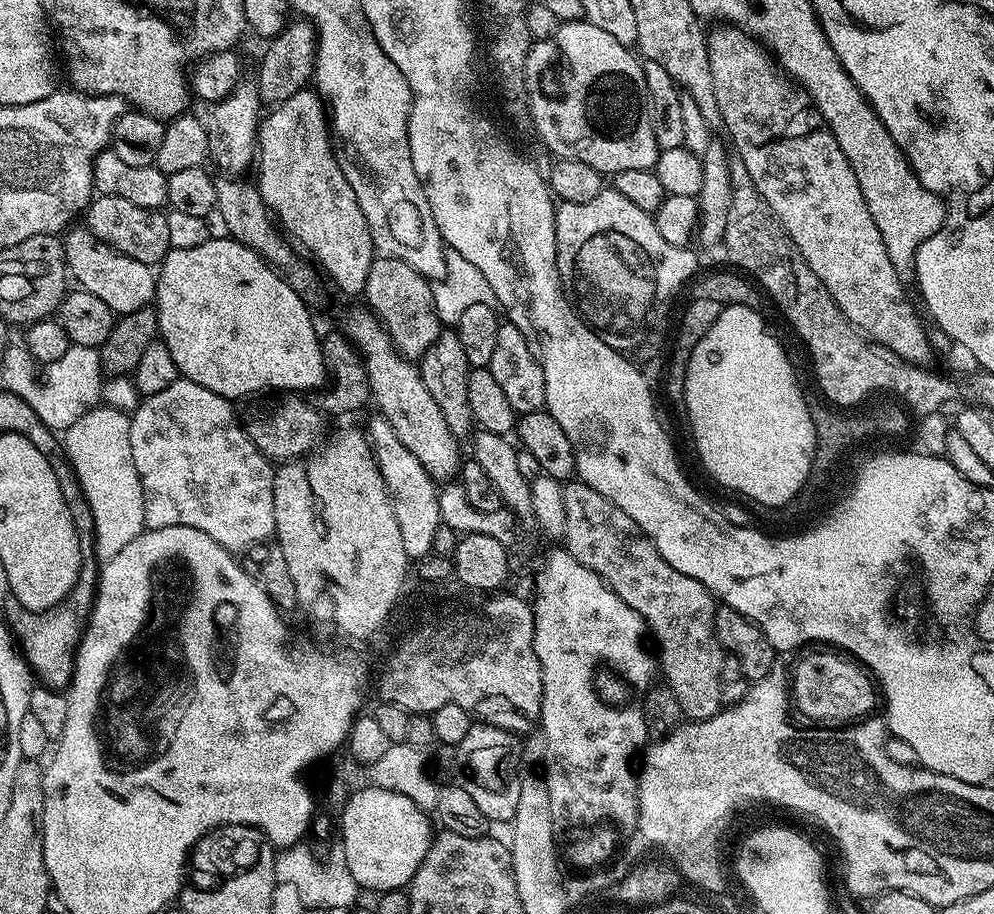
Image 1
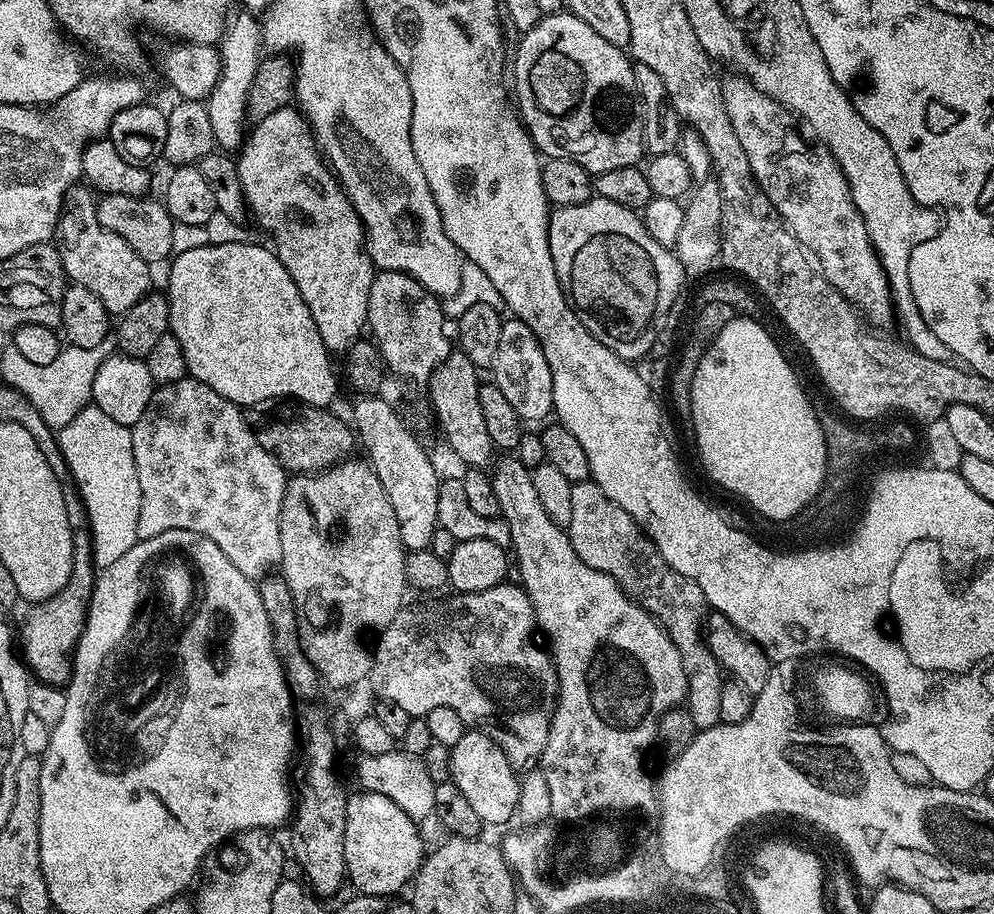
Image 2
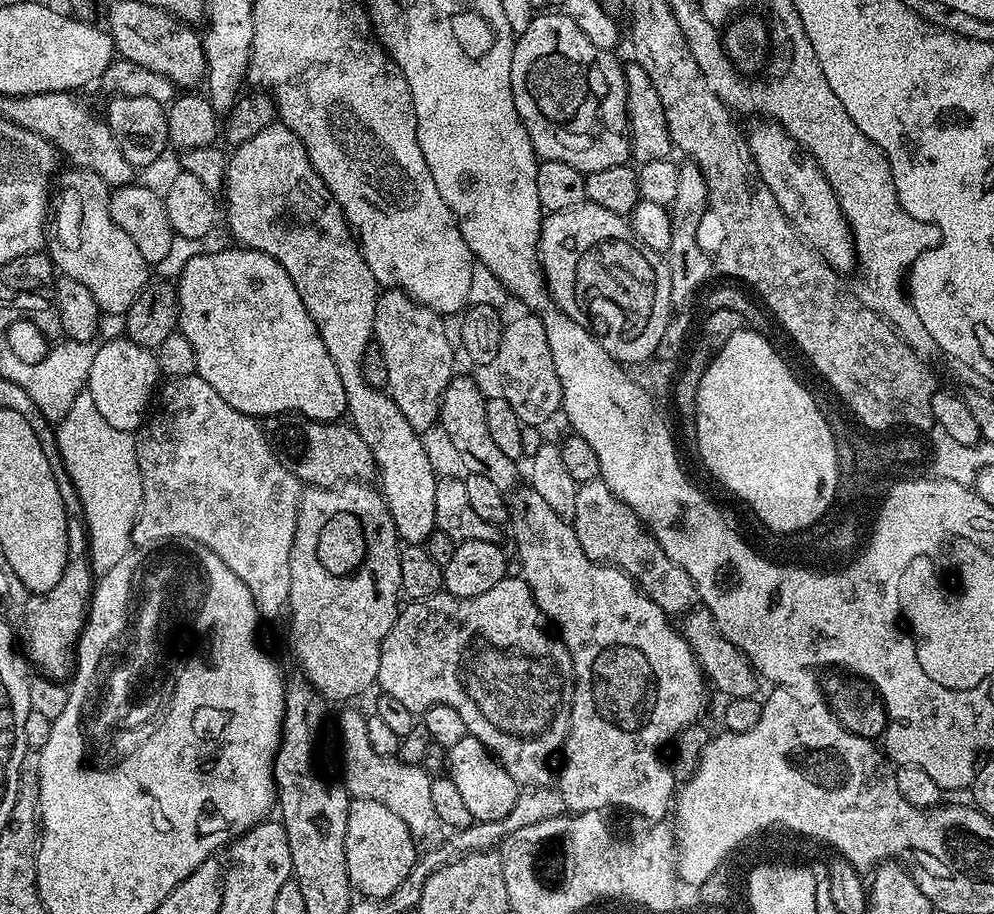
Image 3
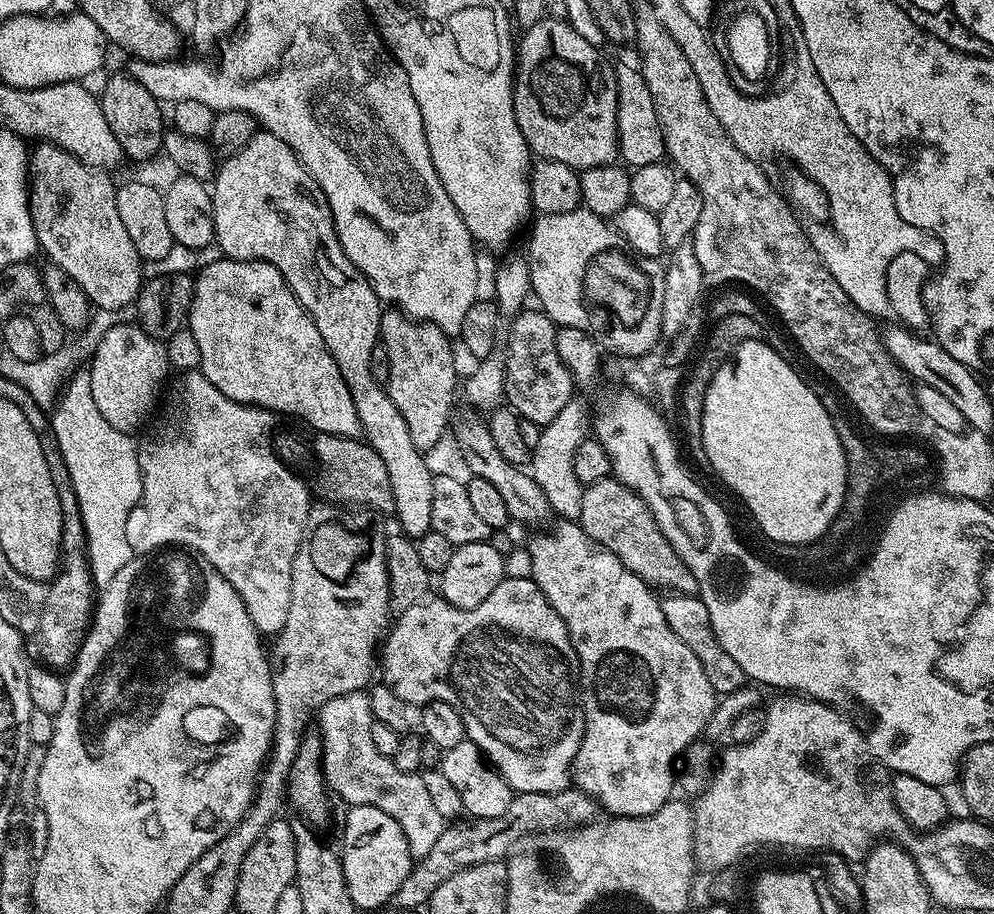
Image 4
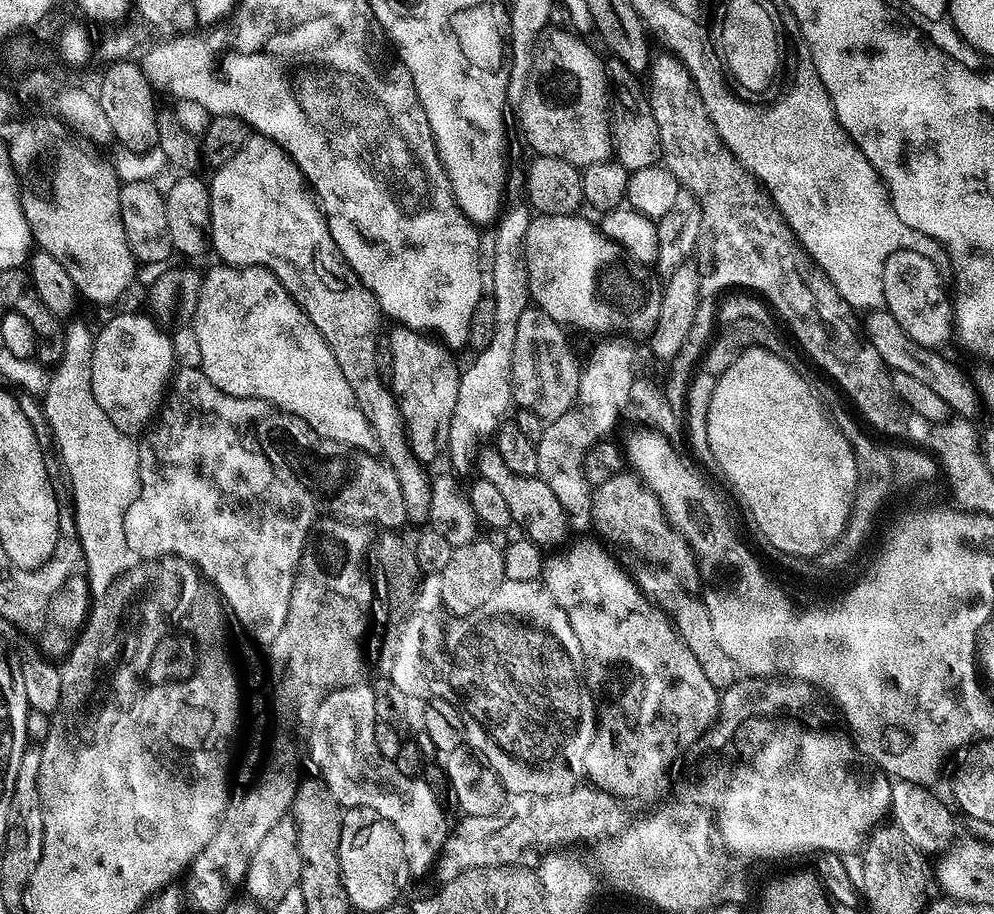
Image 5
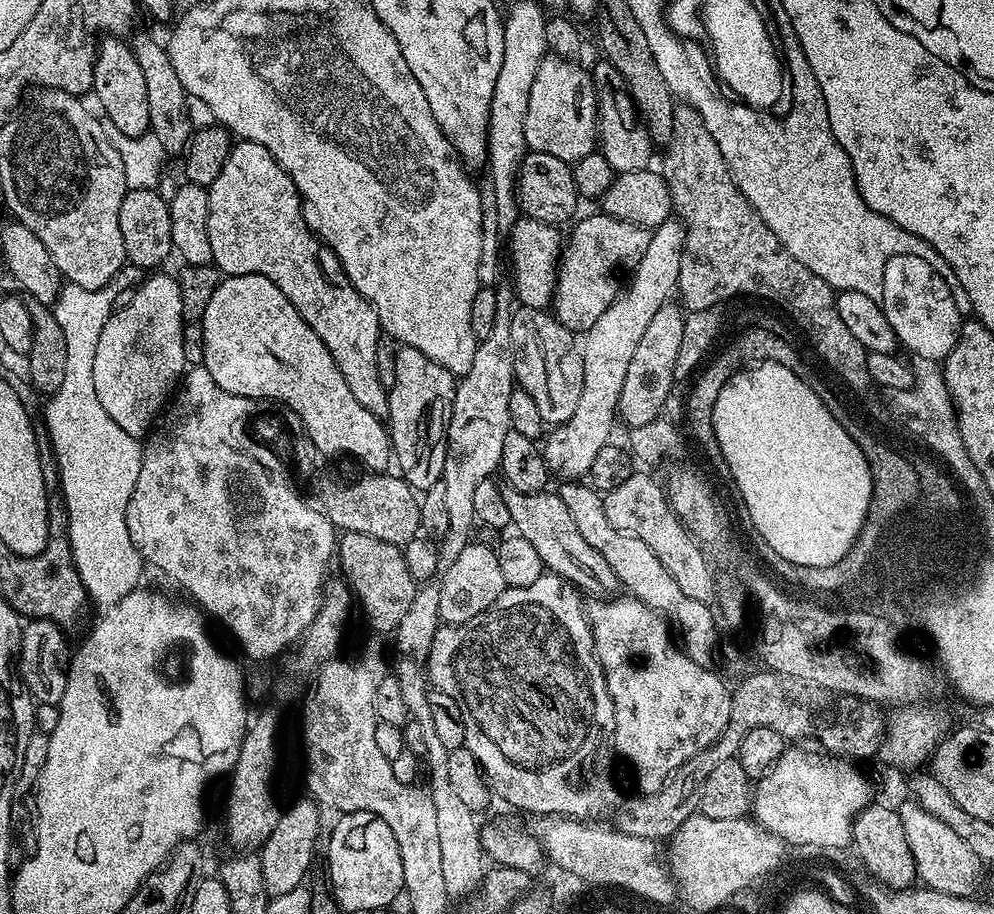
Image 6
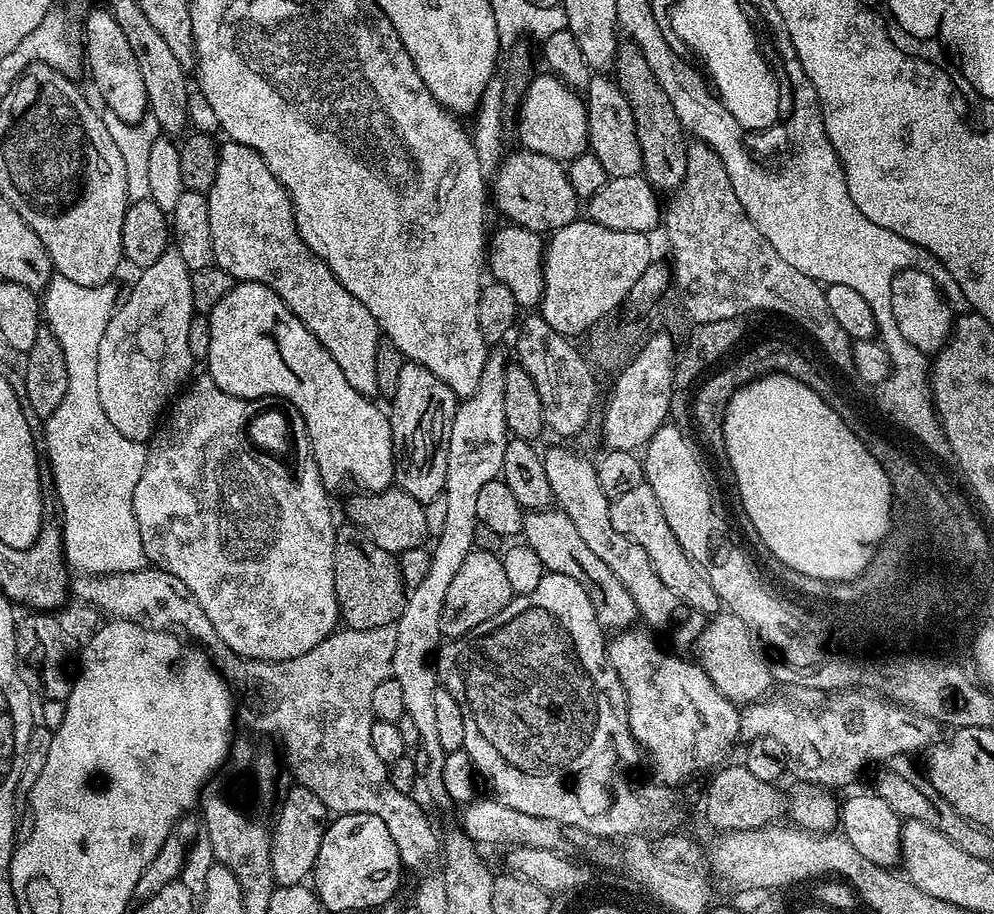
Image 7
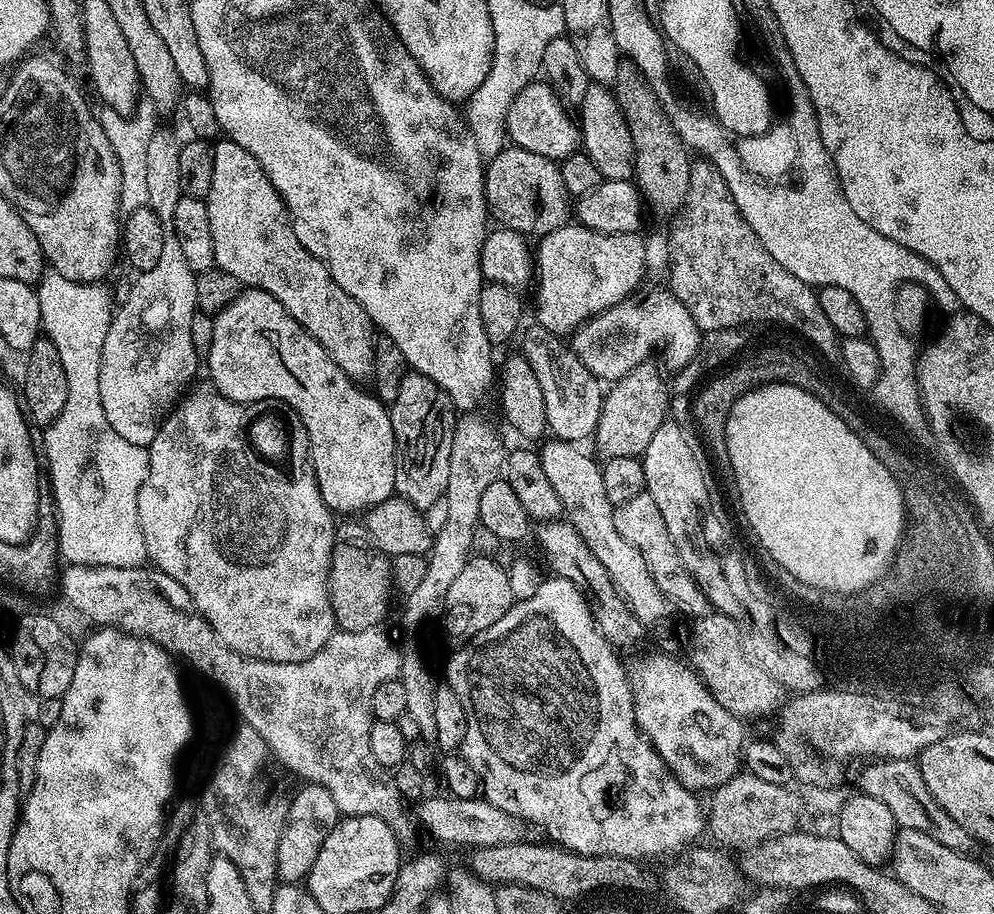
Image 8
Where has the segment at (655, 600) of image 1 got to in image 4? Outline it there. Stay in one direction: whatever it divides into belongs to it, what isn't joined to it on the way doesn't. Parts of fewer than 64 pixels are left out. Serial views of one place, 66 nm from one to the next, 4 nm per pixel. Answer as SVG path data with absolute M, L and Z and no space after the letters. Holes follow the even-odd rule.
M610 475L584 488L578 523L593 544L603 548L605 552L613 552L629 572L643 577L650 586L657 589L668 588L664 590L685 596L697 595L694 574L690 574L674 546L670 546L670 542L662 534L658 522L654 522L654 514L648 503L615 476Z

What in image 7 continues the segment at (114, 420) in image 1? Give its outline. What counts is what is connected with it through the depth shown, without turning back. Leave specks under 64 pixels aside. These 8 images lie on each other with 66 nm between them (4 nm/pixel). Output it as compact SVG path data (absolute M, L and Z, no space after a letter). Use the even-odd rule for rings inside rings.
M56 274L42 293L42 320L58 338L62 354L66 354L68 387L58 410L43 421L42 448L46 462L54 470L60 499L64 559L77 573L89 576L136 572L146 564L132 503L134 486L138 486L148 461L148 450L143 443L126 438L106 418L98 398L98 346L117 309L116 287L109 282L87 288Z

